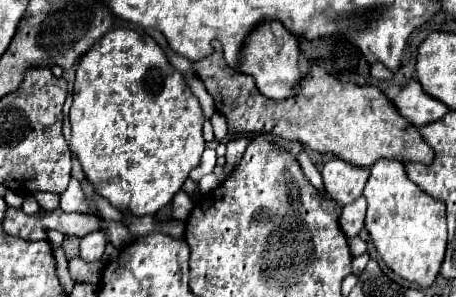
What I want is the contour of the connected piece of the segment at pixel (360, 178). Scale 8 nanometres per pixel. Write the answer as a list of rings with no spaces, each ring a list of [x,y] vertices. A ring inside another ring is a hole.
[[[333,157],[331,161],[323,165],[321,177],[323,177],[327,193],[337,203],[349,205],[363,193],[363,187],[369,177],[369,169],[353,167],[353,165],[347,165],[343,159]]]

